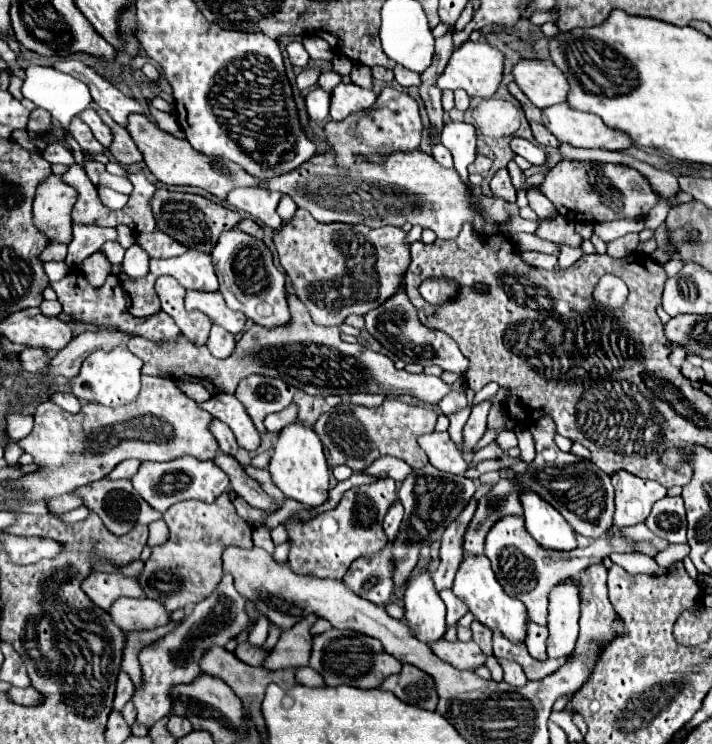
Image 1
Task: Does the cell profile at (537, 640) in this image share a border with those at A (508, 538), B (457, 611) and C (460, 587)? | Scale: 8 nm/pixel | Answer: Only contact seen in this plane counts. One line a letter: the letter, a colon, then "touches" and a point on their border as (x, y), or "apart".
A: touches (537, 623)
B: apart
C: touches (527, 632)

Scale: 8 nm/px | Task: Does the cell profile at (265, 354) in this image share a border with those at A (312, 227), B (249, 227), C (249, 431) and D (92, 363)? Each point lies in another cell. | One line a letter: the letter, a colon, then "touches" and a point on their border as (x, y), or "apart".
A: touches (311, 316)
B: apart
C: touches (223, 392)
D: touches (137, 357)

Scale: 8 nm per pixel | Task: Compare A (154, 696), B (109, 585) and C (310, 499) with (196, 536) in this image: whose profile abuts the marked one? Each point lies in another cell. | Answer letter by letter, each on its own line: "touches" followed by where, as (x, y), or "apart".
A: touches (210, 593)
B: touches (141, 587)
C: apart

